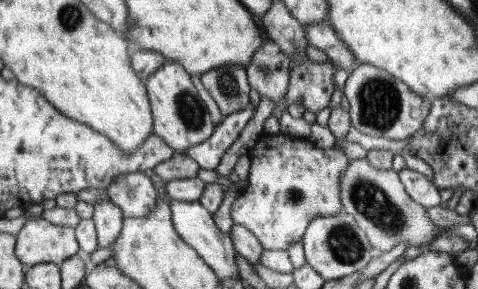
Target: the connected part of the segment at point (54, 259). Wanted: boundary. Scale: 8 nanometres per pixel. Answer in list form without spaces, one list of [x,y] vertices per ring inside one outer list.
[[[26,219],[17,233],[17,254],[26,265],[62,264],[77,255],[80,241],[76,229],[49,222],[47,219]]]

